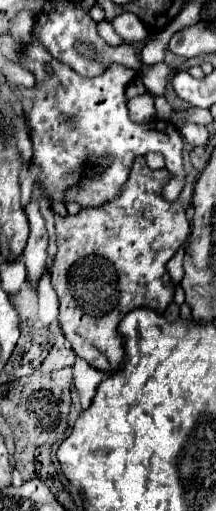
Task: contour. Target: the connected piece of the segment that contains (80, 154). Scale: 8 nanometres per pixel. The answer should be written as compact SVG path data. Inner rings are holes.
M32 38L32 42L24 46L22 68L28 68L36 78L34 88L20 88L22 96L32 100L32 108L26 114L26 126L32 142L30 164L40 168L38 184L44 188L50 200L60 200L66 204L66 190L80 188L76 202L82 208L96 208L98 204L102 206L122 192L134 158L149 152L164 154L166 170L172 176L162 190L164 200L178 200L186 178L182 166L182 134L174 124L168 122L164 132L156 124L152 128L152 124L136 124L128 118L126 86L136 76L134 68L112 64L102 76L84 78L50 56L38 38ZM46 66L52 68L52 74L46 72ZM108 156L112 160L104 166L104 158Z

